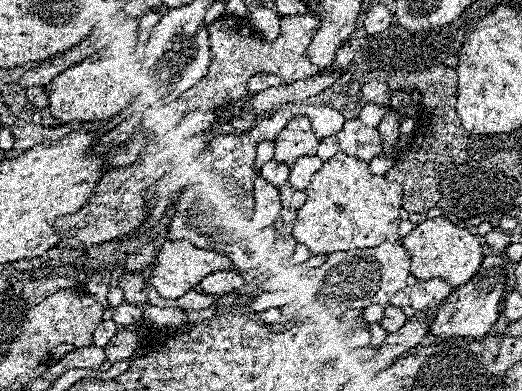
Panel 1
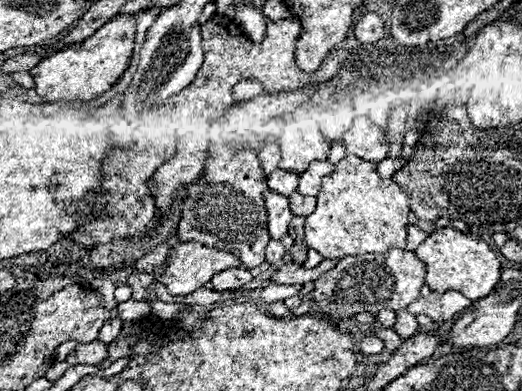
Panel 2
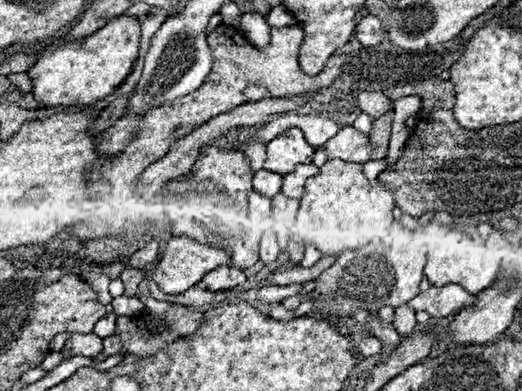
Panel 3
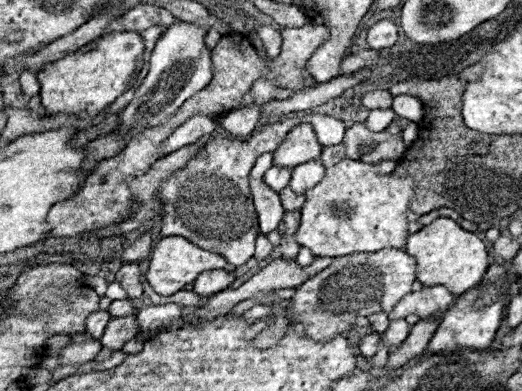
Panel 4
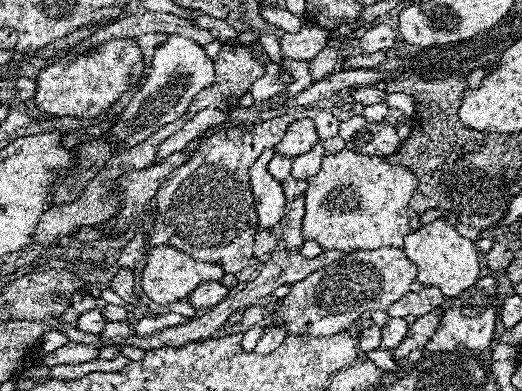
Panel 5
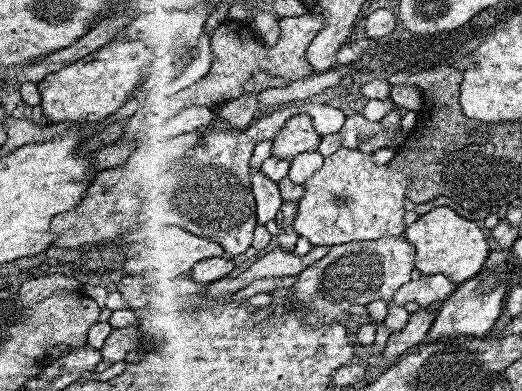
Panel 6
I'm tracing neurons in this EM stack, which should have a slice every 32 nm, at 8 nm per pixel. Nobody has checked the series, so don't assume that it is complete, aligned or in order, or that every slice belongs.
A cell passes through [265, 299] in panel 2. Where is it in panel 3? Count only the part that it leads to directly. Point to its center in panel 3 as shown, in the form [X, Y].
[271, 295]

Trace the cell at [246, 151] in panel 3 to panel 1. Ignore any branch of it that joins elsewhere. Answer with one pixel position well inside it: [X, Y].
[265, 152]

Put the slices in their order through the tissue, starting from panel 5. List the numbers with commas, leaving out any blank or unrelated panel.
5, 4, 6, 1, 2, 3

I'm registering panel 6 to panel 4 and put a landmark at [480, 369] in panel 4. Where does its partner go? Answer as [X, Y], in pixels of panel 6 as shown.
[479, 358]

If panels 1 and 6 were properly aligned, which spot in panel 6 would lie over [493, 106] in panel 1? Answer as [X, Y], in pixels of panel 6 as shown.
[496, 98]

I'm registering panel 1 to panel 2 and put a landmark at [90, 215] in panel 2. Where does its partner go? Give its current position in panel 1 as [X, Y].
[83, 226]

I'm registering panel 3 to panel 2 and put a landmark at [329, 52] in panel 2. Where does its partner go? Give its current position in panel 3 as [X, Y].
[332, 56]

